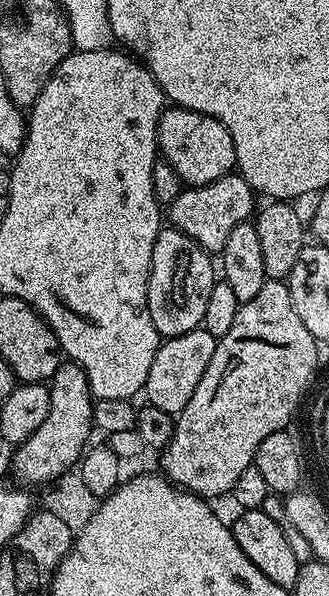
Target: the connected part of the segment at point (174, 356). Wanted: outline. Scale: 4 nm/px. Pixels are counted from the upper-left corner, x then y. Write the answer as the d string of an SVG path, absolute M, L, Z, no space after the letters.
M203 326L187 330L187 334L170 336L162 339L155 350L155 358L151 362L151 370L147 374L147 382L143 389L148 407L158 408L170 414L176 414L191 402L191 394L199 387L207 365L211 363L211 354L215 354L218 337L211 335Z

